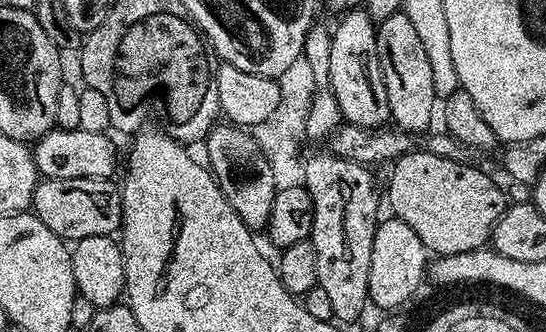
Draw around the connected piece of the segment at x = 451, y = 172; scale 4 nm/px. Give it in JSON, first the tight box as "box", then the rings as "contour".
{"box":[385,148,509,255],"contour":[[[416,148],[396,158],[390,167],[392,170],[391,179],[387,182],[387,194],[385,190],[386,205],[387,202],[391,205],[390,213],[394,217],[409,224],[409,228],[417,232],[421,244],[425,244],[432,255],[460,254],[486,247],[491,229],[509,205],[509,199],[503,195],[502,188],[485,171],[467,165],[466,161],[455,162],[451,158],[433,156],[426,148]]]}

